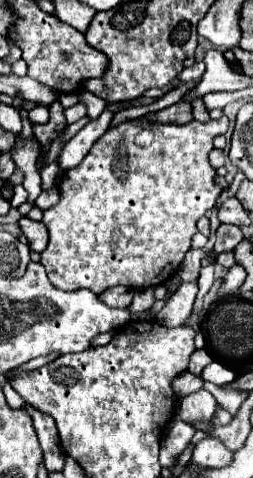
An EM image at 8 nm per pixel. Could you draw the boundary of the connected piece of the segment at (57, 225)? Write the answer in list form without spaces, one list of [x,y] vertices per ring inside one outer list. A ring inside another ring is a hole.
[[[146,117],[124,121],[110,127],[96,139],[88,155],[72,169],[64,171],[60,203],[44,211],[42,223],[48,229],[48,245],[40,253],[40,263],[46,267],[48,279],[62,291],[90,289],[100,295],[110,287],[126,285],[130,289],[156,287],[170,279],[184,255],[190,251],[190,239],[196,233],[196,221],[214,207],[222,193],[216,183],[216,169],[208,163],[216,135],[224,135],[228,117],[200,123],[192,119],[186,125],[154,123]]]

